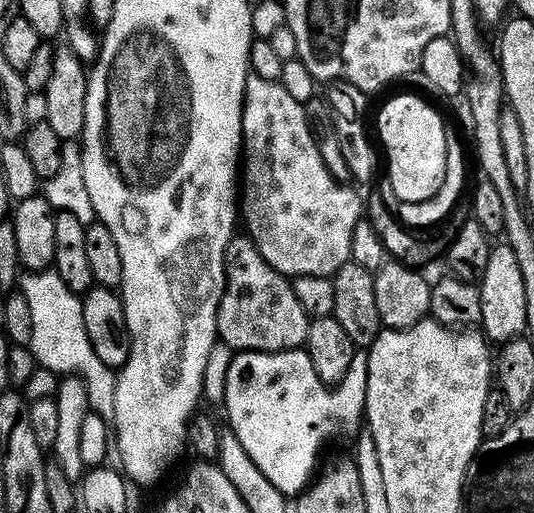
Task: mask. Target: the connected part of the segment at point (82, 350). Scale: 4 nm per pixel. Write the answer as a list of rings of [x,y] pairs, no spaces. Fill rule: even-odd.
[[[52,270],[26,271],[20,277],[19,290],[23,294],[23,298],[27,298],[31,309],[31,342],[28,346],[35,354],[38,365],[61,376],[80,376],[83,386],[87,386],[90,409],[106,418],[112,417],[117,377],[114,369],[108,368],[103,362],[99,362],[99,354],[95,354],[95,350],[91,350],[91,338],[87,338],[87,326],[83,326],[81,296],[72,292],[67,286],[67,282],[63,282],[63,278],[59,278],[59,274]]]

